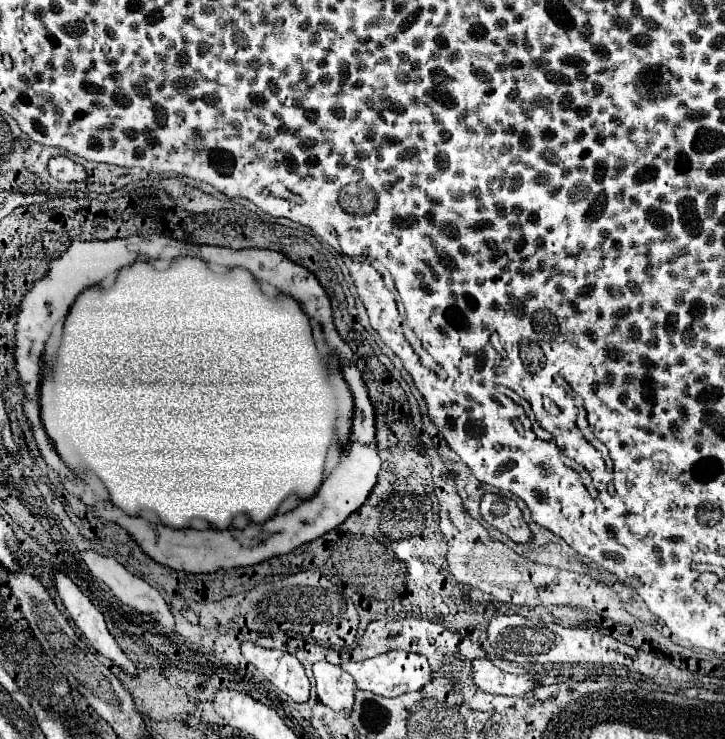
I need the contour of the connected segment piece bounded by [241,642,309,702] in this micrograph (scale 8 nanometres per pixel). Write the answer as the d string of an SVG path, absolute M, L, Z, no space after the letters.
M251 642L241 644L241 652L273 686L295 702L309 700L309 680L301 662L285 650L267 650Z

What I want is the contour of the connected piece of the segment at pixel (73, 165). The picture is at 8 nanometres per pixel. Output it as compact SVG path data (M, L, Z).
M57 156L49 160L49 174L59 182L83 182L87 180L87 170L67 156Z

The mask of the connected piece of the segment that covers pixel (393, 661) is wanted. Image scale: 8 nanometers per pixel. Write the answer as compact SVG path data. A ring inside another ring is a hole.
M391 650L387 654L381 654L363 662L343 662L341 668L355 678L355 684L359 690L369 690L373 694L387 696L387 698L395 698L407 692L421 690L429 680L433 680L433 670L427 658L421 654L403 652L403 650Z

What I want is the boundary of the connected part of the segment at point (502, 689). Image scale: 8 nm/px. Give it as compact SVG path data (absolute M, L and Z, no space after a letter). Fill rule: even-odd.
M473 660L471 662L471 678L473 684L487 694L503 694L503 696L523 696L539 684L539 678L533 676L515 676L499 670L491 664L491 660Z

